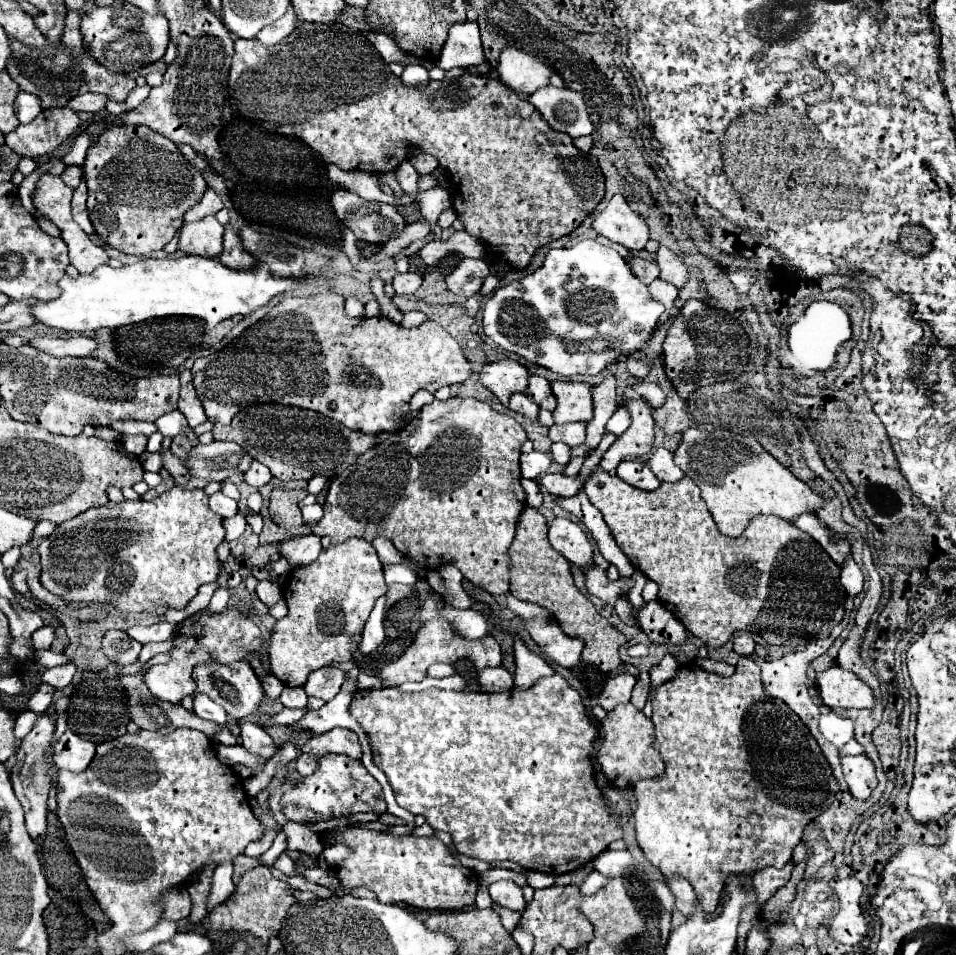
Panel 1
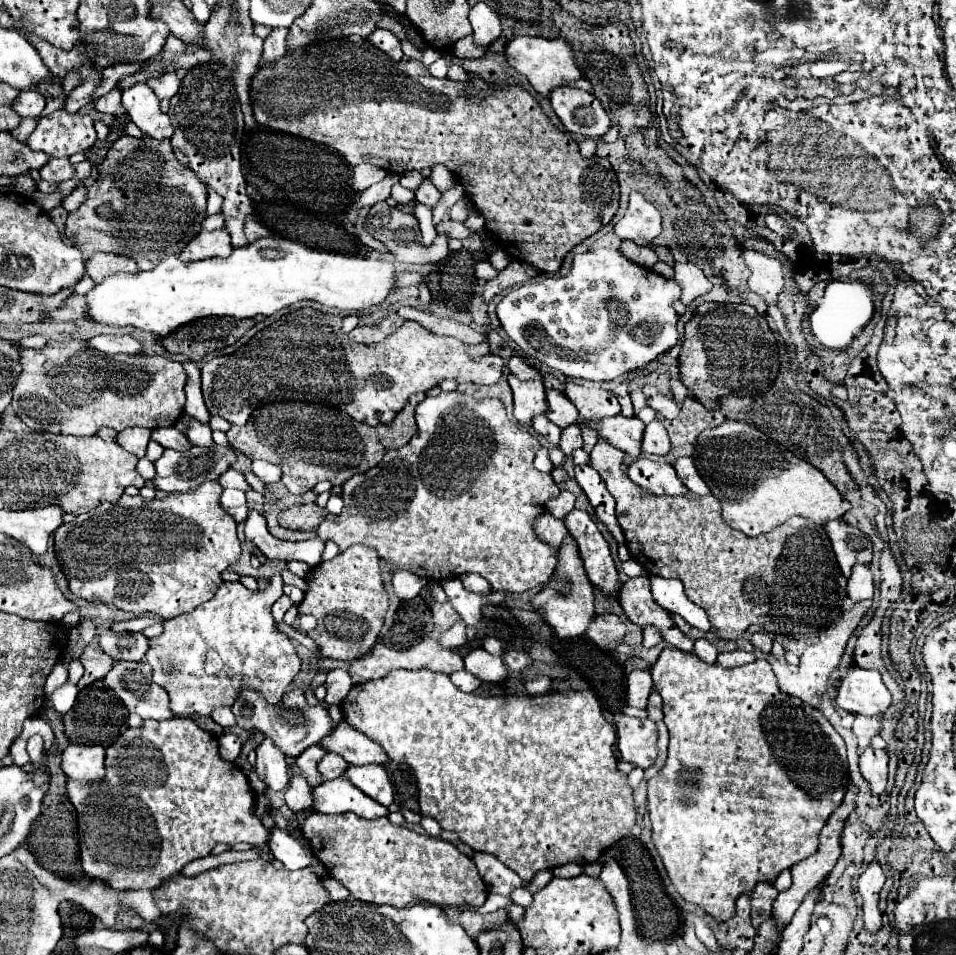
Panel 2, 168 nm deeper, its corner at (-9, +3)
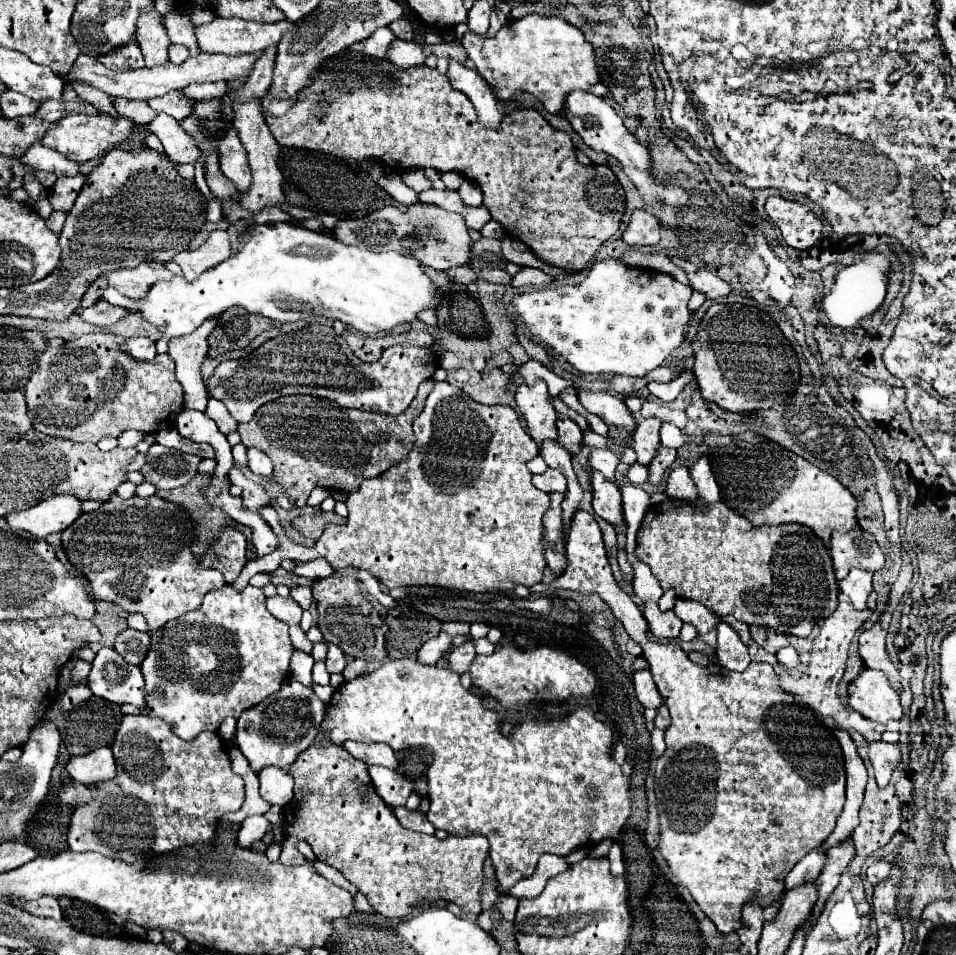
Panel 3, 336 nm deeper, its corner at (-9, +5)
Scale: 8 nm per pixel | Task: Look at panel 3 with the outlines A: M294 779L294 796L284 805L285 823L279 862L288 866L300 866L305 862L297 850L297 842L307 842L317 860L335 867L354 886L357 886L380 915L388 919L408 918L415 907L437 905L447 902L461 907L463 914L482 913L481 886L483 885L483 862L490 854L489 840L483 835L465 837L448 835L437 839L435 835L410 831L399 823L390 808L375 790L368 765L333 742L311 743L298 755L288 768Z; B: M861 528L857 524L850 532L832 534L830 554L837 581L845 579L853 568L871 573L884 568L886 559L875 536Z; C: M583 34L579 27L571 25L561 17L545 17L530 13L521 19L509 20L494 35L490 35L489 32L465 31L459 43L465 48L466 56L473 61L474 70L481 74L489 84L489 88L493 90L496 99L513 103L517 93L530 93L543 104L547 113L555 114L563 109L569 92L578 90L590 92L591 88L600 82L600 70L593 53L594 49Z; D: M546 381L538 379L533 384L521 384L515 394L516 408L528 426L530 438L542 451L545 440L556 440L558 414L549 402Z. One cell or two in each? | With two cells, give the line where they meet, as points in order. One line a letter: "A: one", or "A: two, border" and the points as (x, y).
A: one
B: one
C: one
D: one

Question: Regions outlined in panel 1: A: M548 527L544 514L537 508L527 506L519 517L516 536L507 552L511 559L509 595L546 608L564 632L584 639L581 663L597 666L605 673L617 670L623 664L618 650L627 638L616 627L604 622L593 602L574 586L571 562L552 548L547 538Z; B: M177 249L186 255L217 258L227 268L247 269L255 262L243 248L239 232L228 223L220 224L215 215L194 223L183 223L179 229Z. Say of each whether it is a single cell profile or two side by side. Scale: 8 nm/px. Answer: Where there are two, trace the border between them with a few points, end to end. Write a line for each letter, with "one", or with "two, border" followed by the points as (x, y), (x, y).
A: one
B: two, border (225, 225), (222, 235), (222, 250), (219, 256)

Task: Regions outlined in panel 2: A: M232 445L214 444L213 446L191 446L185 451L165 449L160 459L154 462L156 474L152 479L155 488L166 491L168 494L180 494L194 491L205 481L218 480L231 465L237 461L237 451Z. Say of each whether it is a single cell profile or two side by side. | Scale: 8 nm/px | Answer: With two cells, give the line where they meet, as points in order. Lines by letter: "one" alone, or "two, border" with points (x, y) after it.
A: one

